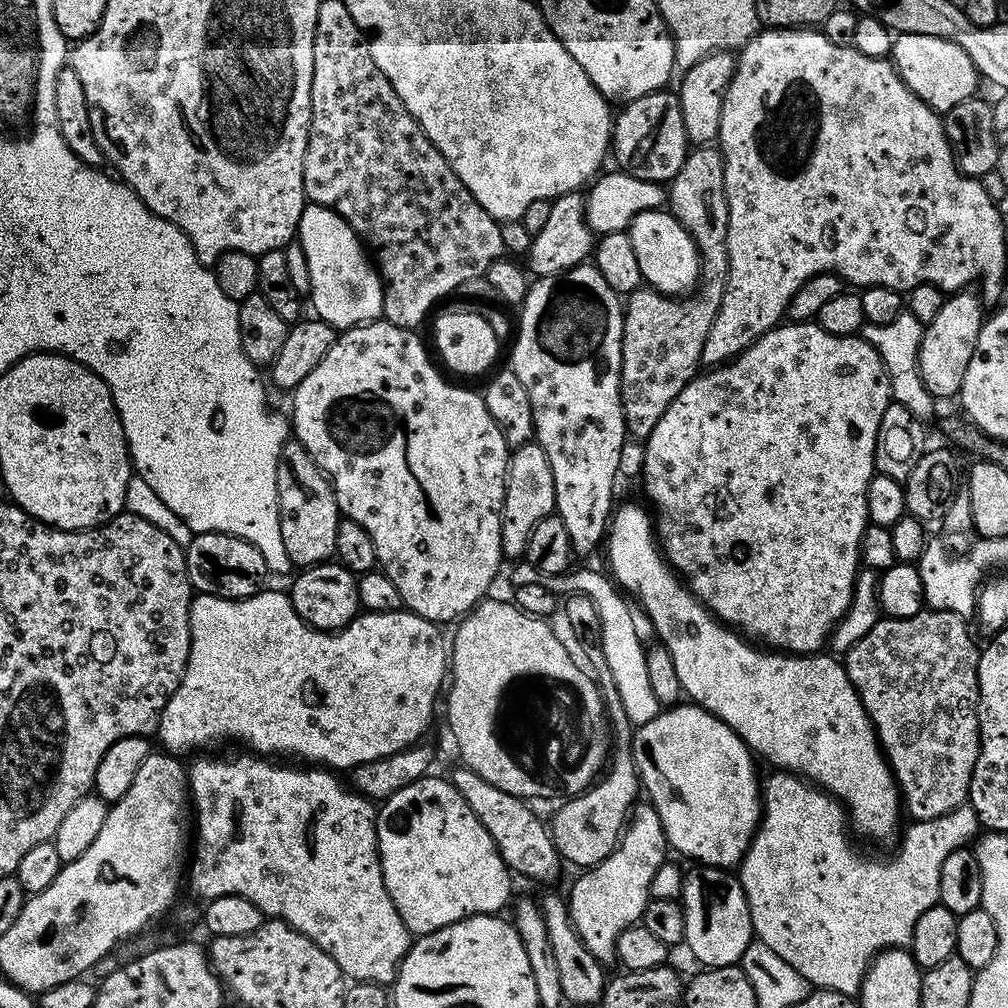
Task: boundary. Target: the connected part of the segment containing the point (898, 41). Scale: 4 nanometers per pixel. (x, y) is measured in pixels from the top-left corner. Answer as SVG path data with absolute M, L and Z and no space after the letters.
M899 33L892 41L890 59L896 65L896 72L902 82L910 86L914 95L941 114L950 111L954 105L975 97L978 92L976 83L981 83L982 80L974 62L970 62L970 54L966 54L962 46L946 38L930 38L930 34Z

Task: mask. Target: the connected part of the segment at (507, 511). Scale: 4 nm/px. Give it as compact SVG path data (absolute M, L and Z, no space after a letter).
M529 442L515 449L508 458L508 479L504 485L504 505L500 511L500 541L504 556L520 558L527 553L530 534L534 534L534 526L542 522L542 518L553 515L556 506L554 498L554 474L550 474L550 462L546 462L546 454L542 446Z

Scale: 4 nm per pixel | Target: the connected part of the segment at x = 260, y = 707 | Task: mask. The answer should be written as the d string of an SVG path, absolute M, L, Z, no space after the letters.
M261 590L254 593L253 596L247 596L244 600L224 600L220 596L206 596L203 594L196 594L192 597L192 605L190 606L190 654L188 655L188 661L186 662L186 670L182 674L182 682L178 686L178 690L174 690L174 694L166 702L166 706L162 710L160 715L160 726L158 729L158 737L165 749L172 754L181 754L180 752L196 752L199 748L208 748L211 744L220 744L223 740L233 740L236 744L245 744L247 751L252 754L259 754L264 758L292 758L288 756L297 756L297 761L307 762L312 766L323 766L329 770L351 770L356 768L359 764L365 764L366 762L374 762L378 758L386 758L390 754L400 752L403 748L410 748L413 744L417 743L421 739L420 736L428 727L432 724L432 715L436 712L436 699L441 699L442 689L446 684L446 669L450 664L450 656L446 651L446 638L444 642L444 636L439 627L433 624L431 620L422 618L416 612L410 612L407 610L401 610L398 612L364 612L363 614L354 617L347 624L345 628L337 628L330 632L321 632L319 628L311 628L301 616L297 614L292 605L292 597L287 591L284 592L268 592L269 590Z

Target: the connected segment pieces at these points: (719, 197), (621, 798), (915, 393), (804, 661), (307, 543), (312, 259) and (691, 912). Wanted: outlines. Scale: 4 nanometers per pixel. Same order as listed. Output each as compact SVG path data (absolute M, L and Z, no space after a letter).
M696 146L689 151L688 157L682 162L682 170L678 170L676 177L667 185L666 208L667 211L671 212L674 218L678 218L678 222L689 232L692 236L692 241L696 244L696 248L700 251L700 278L698 287L695 291L685 295L683 298L666 296L663 292L658 292L654 288L641 286L623 301L624 329L622 330L620 397L622 398L622 406L624 407L624 422L628 425L628 436L632 438L637 436L637 438L640 439L640 442L647 441L648 435L654 430L654 426L658 426L662 414L666 414L670 402L674 402L674 398L678 398L678 394L681 390L692 381L693 376L697 375L698 369L701 367L700 359L702 358L702 346L706 346L706 334L710 334L710 326L714 326L714 318L722 306L722 294L724 293L724 287L728 281L728 203L726 202L726 194L724 193L724 156L720 152L719 147Z
M579 594L567 597L568 612L572 615L572 632L580 639L584 647L584 656L588 659L587 667L595 682L602 686L602 694L606 697L606 721L612 727L610 732L610 763L607 776L599 779L591 787L576 797L567 799L561 810L550 824L552 839L565 861L579 865L587 870L602 863L612 851L618 847L622 839L622 829L629 819L630 813L641 795L642 785L640 773L636 770L632 741L634 725L626 718L626 709L622 706L622 697L618 694L618 686L610 674L610 666L606 666L606 654L602 654L602 626L598 618L598 610L594 610L594 602Z
M905 310L898 314L898 318L894 318L894 322L865 323L862 338L870 346L874 346L874 350L878 350L878 354L882 358L884 368L888 371L888 385L892 388L891 399L897 404L906 406L906 410L910 410L910 414L928 418L932 412L934 397L922 382L920 373L920 343L924 337L924 329L925 325L920 324L918 318L914 318L914 314Z
M624 504L621 508L619 505L613 511L606 533L606 548L607 544L607 571L611 579L629 597L632 595L631 599L649 616L659 643L673 659L683 695L721 719L761 761L769 760L773 769L791 772L823 788L829 796L835 796L843 804L851 831L857 837L865 836L868 840L895 837L901 827L900 790L892 769L888 767L884 749L880 747L880 739L843 663L832 654L785 654L779 650L761 650L741 633L720 623L672 571L658 547L653 517L649 513L647 516L638 505Z
M290 438L282 446L278 458L278 470L276 471L276 489L278 490L278 518L282 530L282 543L286 545L286 554L290 554L293 565L301 569L311 568L313 564L323 564L331 561L336 554L336 531L342 519L342 513L336 495L332 489L332 483L328 481L324 471L310 458L306 446L295 438Z
M311 202L305 203L298 229L298 243L306 254L310 266L310 301L316 307L315 315L337 330L357 328L359 324L379 321L384 315L384 285L374 267L361 237L332 208Z
M707 866L693 869L693 872L683 873L678 897L684 905L686 918L684 944L704 968L740 964L754 939L750 906L746 902L744 888L731 871Z

